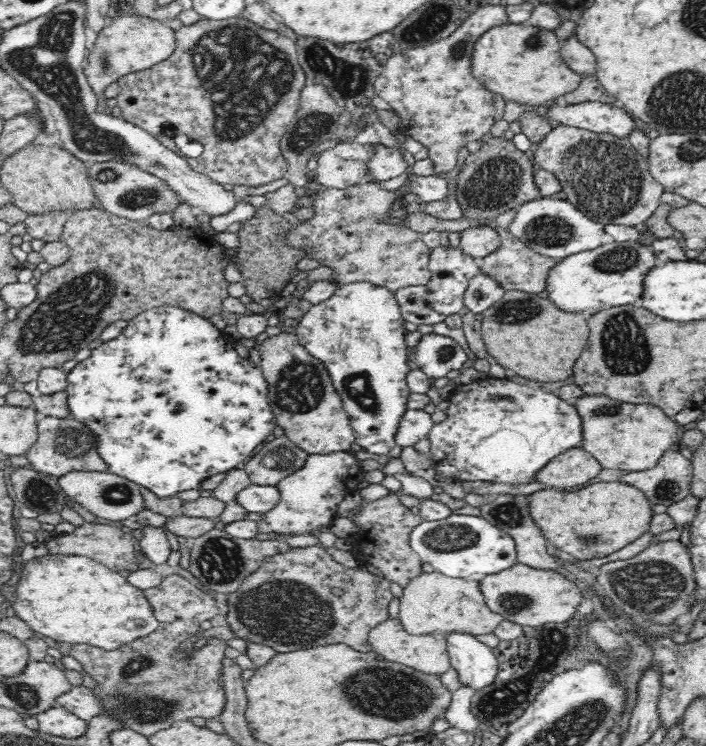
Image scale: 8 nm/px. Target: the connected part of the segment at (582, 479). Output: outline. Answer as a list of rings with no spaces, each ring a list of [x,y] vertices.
[[[581,446],[570,449],[564,454],[556,456],[542,468],[536,476],[540,484],[556,486],[556,488],[574,488],[584,486],[592,478],[600,474],[600,464],[594,460]]]

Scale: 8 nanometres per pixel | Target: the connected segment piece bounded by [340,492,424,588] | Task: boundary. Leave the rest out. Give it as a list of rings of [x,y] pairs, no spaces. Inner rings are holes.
[[[390,492],[375,501],[366,502],[360,511],[351,517],[356,532],[342,540],[340,545],[350,551],[359,566],[373,566],[388,582],[404,588],[411,578],[423,573],[419,556],[410,545],[411,532],[423,521],[412,510],[402,504],[398,495]]]

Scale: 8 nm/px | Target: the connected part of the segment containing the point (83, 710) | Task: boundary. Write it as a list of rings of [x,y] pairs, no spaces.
[[[71,685],[70,690],[60,696],[56,696],[54,702],[85,721],[89,721],[92,717],[96,717],[102,712],[102,703],[98,703],[98,699],[90,691],[90,687],[82,685]]]

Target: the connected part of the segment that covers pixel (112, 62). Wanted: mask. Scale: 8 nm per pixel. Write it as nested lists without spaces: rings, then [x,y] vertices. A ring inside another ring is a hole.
[[[115,9],[113,17],[100,32],[93,46],[88,49],[88,66],[83,68],[84,74],[98,96],[103,100],[104,90],[120,76],[153,68],[156,64],[167,60],[176,48],[175,31],[160,21],[140,14],[128,15],[122,9]]]

